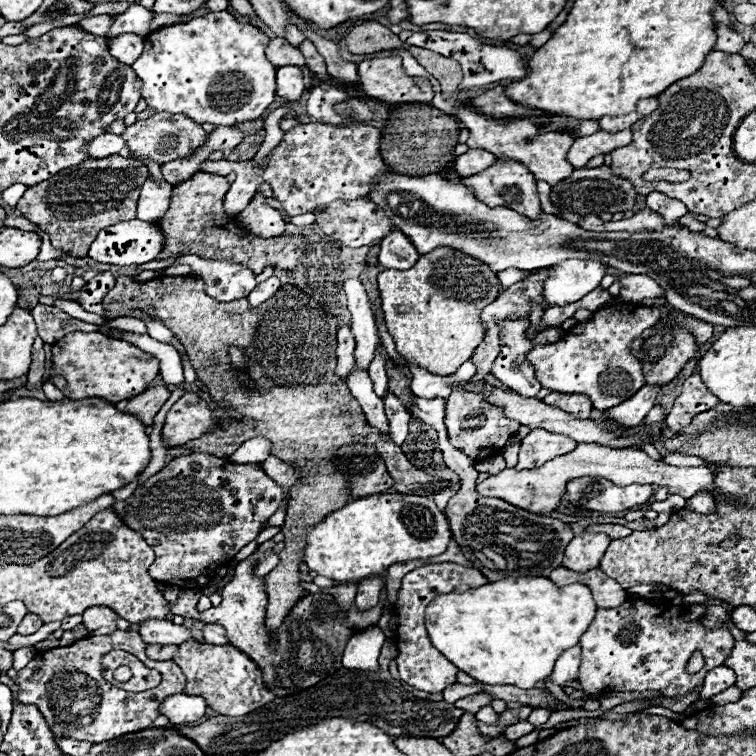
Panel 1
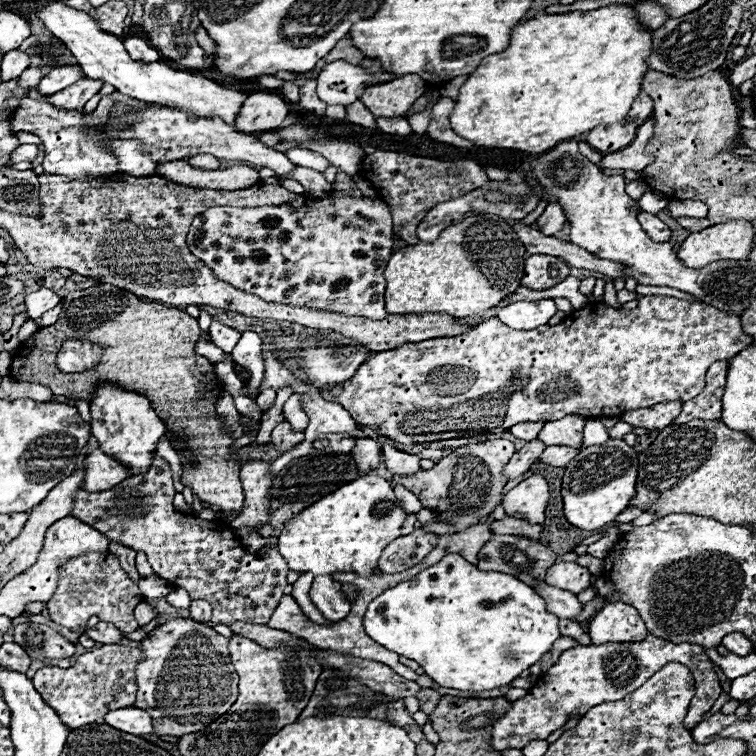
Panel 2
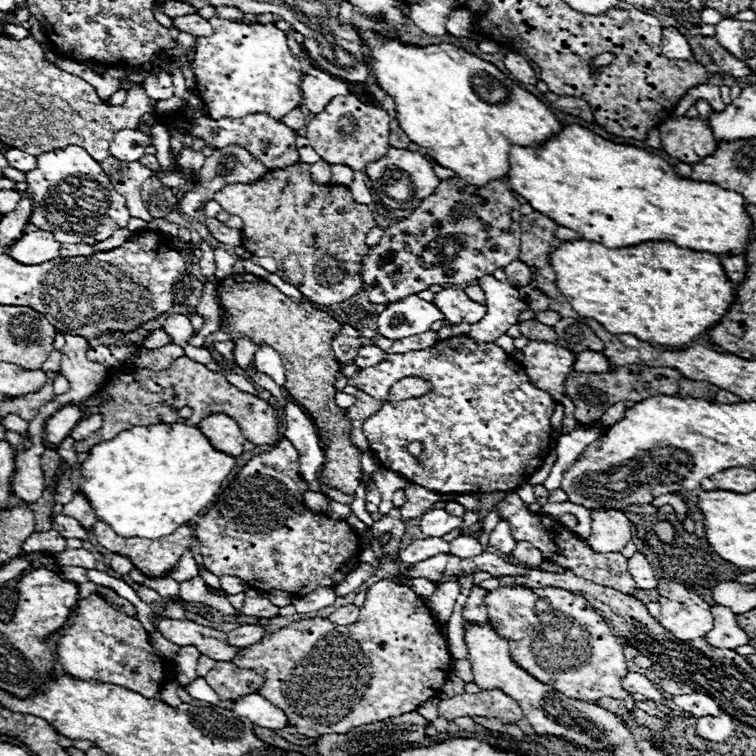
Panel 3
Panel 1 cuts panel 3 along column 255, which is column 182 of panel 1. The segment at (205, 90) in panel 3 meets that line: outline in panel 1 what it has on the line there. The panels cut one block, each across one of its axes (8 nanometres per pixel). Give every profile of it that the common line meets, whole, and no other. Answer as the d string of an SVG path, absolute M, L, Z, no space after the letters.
M228 10L210 12L204 18L194 18L186 24L158 28L144 40L142 56L132 64L142 80L142 98L156 112L186 114L198 124L234 126L238 122L256 120L274 102L276 96L276 66L266 58L270 38L252 24L240 24Z

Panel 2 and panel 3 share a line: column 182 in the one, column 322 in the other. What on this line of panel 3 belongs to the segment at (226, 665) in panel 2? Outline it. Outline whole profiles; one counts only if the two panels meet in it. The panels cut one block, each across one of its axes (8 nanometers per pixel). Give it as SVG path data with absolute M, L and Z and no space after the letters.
M380 580L368 590L358 622L350 626L336 626L326 618L292 622L278 632L264 636L260 642L242 648L232 662L238 668L254 670L264 676L258 694L266 696L276 708L282 708L290 726L308 738L342 734L362 724L414 712L422 702L438 694L450 672L450 654L446 652L440 624L426 606L426 600L408 586L390 580Z

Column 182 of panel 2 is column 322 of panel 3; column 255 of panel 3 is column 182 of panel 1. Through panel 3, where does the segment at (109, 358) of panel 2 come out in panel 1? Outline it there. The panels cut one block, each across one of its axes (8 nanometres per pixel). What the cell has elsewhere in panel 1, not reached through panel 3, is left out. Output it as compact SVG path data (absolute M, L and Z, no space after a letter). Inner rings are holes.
M120 276L116 278L116 286L104 296L102 306L108 310L108 320L128 316L138 308L148 310L148 314L152 314L156 320L162 320L186 346L198 378L206 384L218 408L228 410L226 406L232 406L244 416L244 420L238 422L228 412L220 412L222 418L218 420L224 424L220 424L218 430L204 434L202 438L194 440L192 446L182 448L228 458L242 442L254 436L264 436L272 442L272 456L292 462L300 470L300 476L308 478L290 492L290 504L282 528L286 542L284 552L290 556L282 556L280 552L280 564L266 574L266 628L270 632L280 628L292 606L308 594L308 590L300 586L298 576L298 566L304 562L302 558L308 530L322 522L330 512L350 504L350 500L344 500L344 496L334 494L338 486L344 486L344 494L348 494L348 482L342 480L342 474L338 474L334 468L334 452L342 444L372 444L388 466L396 492L410 492L420 484L438 480L434 476L422 476L386 434L378 432L378 428L366 422L360 404L350 396L344 380L334 374L334 340L338 322L298 286L284 284L274 296L270 296L270 300L262 302L258 308L250 308L246 298L226 304L210 298L204 292L204 280L194 276L160 276L144 284ZM230 344L246 350L248 376L256 382L258 390L264 392L240 394L240 384L228 360Z

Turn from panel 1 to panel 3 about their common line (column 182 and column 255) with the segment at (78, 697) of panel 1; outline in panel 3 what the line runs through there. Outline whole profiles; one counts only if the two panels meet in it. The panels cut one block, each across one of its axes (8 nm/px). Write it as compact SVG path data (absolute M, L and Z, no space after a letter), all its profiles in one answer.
M218 662L204 678L216 690L220 700L234 700L234 696L242 696L242 692L256 692L258 684L262 684L260 676L238 668L232 662Z

